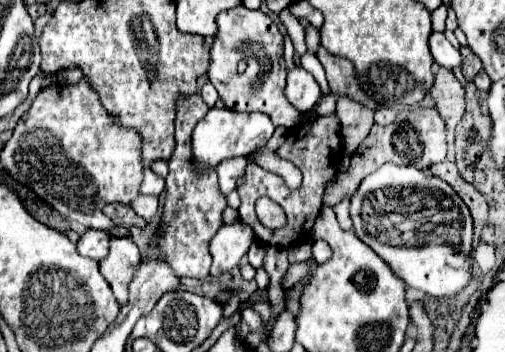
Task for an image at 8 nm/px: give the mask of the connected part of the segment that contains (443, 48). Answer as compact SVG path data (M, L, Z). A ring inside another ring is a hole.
M433 32L433 34L431 34L431 38L429 38L429 48L431 48L433 60L435 60L439 66L449 68L449 70L461 68L461 64L463 64L461 52L447 42L447 38L445 38L443 32Z

